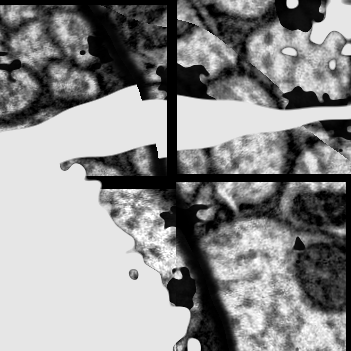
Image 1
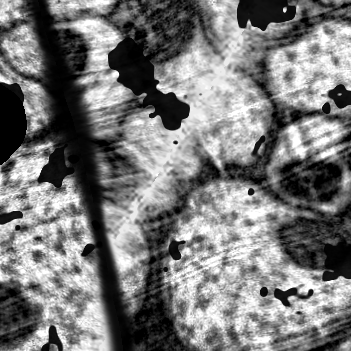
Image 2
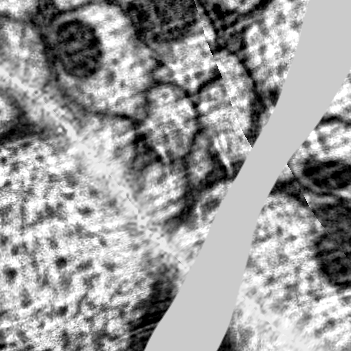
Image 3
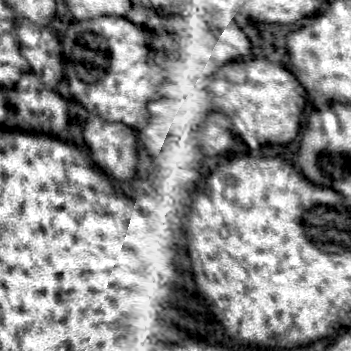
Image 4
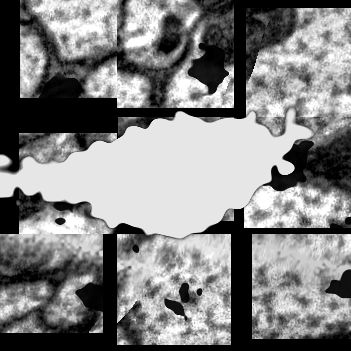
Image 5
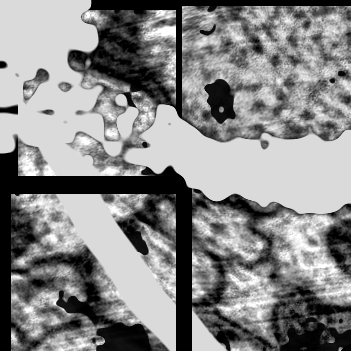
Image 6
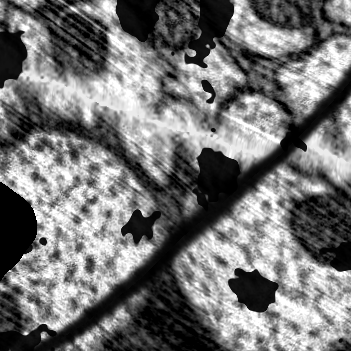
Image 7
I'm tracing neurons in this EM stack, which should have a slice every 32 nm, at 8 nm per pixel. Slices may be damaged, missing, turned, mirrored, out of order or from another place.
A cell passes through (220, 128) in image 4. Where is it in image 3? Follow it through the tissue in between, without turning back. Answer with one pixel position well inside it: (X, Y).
(200, 162)

